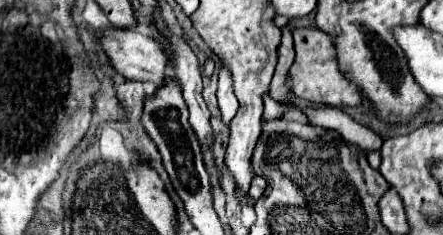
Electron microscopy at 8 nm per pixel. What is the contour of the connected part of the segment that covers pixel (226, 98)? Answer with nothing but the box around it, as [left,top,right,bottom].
[218,65,238,123]

